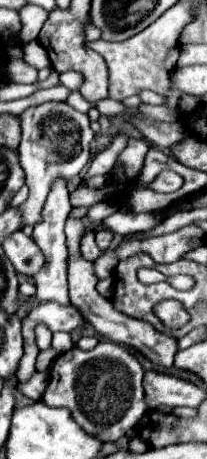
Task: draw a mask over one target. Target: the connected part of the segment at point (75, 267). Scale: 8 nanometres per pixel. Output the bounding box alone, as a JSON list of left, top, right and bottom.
[66,221,178,367]

